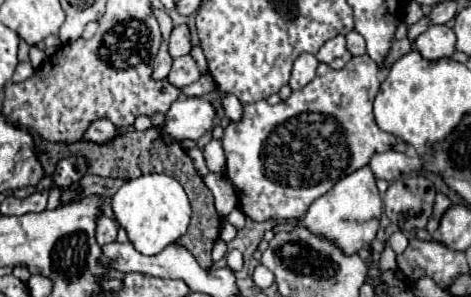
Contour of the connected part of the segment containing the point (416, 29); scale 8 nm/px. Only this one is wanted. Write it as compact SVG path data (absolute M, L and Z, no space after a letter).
M424 16L422 20L418 20L416 24L412 24L412 26L408 28L408 40L414 42L414 40L416 40L428 26L430 26L430 20L426 20L426 16Z

